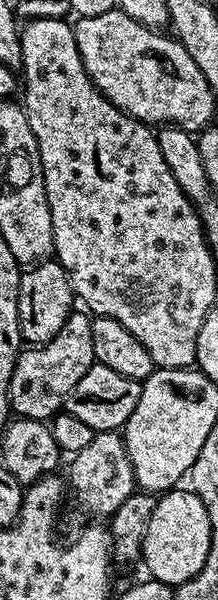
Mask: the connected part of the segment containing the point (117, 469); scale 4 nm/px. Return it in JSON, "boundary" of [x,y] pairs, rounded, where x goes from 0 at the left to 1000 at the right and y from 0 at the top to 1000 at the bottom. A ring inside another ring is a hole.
{"boundary":[[[445,718],[413,742],[326,760],[303,805],[349,823],[367,845],[404,858],[509,862],[550,842],[628,817],[615,782],[578,755],[569,728],[550,718]]]}

